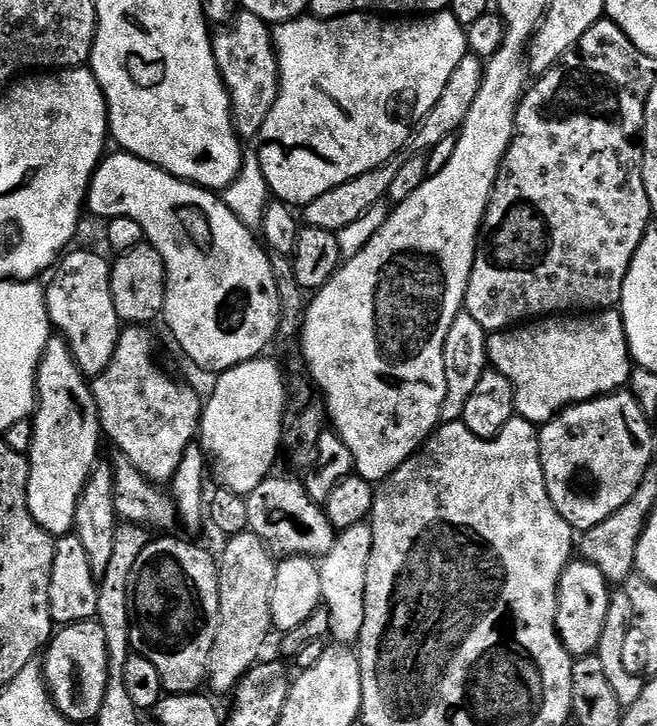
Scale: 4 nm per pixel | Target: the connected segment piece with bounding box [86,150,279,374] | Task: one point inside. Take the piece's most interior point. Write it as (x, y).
(220, 302)

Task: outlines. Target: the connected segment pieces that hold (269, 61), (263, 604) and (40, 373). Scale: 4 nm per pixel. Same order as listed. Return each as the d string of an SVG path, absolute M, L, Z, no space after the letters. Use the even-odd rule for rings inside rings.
M241 11L231 24L215 33L212 49L218 70L228 87L232 124L236 127L237 136L259 137L262 122L266 122L266 114L270 114L276 95L280 93L280 67L272 44L272 28L252 12Z
M243 532L231 537L227 541L224 553L219 553L218 567L218 606L220 607L220 621L218 622L218 634L214 634L214 646L210 650L208 659L207 687L212 687L213 693L231 693L240 679L261 659L260 651L268 640L268 632L273 631L270 618L270 590L274 586L274 574L277 561L273 553L269 552L266 545L257 538L253 532Z
M59 334L49 336L46 350L40 359L36 371L36 410L32 420L34 438L32 448L26 454L28 458L28 509L42 526L54 538L67 536L76 527L76 506L78 498L93 468L98 462L96 451L102 441L100 414L96 411L96 400L92 396L89 377L82 374L78 362L72 357L72 348Z

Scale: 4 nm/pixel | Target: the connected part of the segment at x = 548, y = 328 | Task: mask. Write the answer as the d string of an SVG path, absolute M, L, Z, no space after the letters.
M616 310L540 318L491 333L488 362L512 384L516 412L523 420L537 426L547 424L571 405L623 389L634 371L624 333L624 319Z

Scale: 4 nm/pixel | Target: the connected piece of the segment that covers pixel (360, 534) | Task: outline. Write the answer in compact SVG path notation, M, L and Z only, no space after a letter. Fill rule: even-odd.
M365 522L339 533L330 550L319 561L322 582L322 604L330 614L329 633L340 646L359 641L362 622L366 622L366 566L372 549L372 525Z

